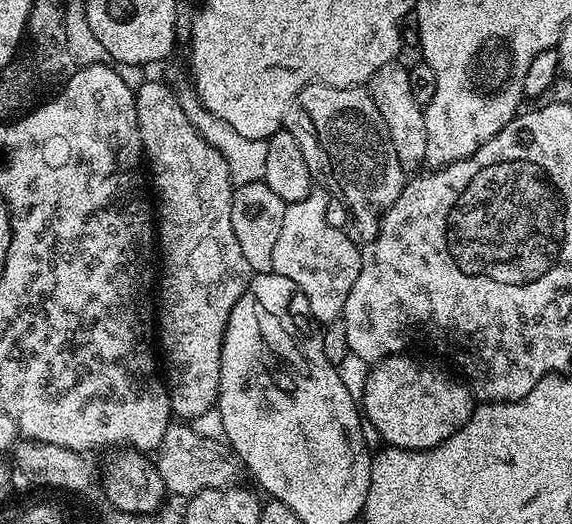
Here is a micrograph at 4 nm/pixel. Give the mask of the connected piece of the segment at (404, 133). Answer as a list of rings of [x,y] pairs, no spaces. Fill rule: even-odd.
[[[394,62],[383,65],[367,85],[372,107],[381,115],[380,123],[383,125],[388,147],[396,163],[405,170],[415,167],[416,164],[424,165],[427,154],[427,126],[423,104],[422,101],[417,101],[417,96],[413,93],[413,80],[409,76],[412,76],[410,69]],[[383,123],[385,123],[385,128]]]

